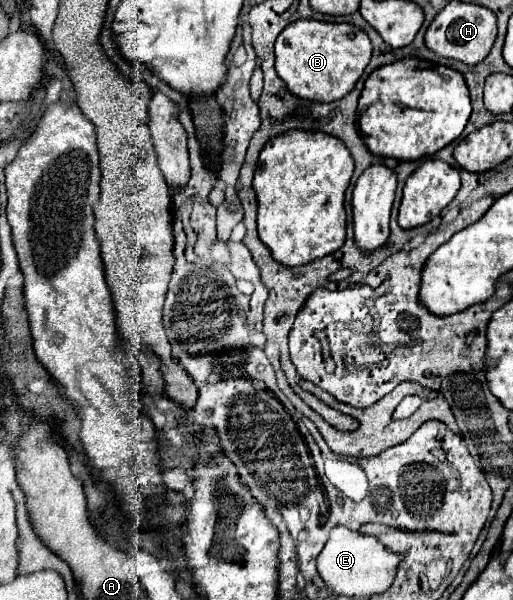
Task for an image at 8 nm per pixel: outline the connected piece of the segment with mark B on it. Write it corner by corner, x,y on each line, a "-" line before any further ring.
298,20
276,40
276,72
292,96
312,102
334,102
352,92
370,62
370,54
368,36
352,24

